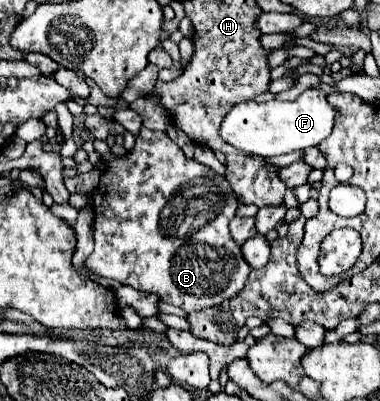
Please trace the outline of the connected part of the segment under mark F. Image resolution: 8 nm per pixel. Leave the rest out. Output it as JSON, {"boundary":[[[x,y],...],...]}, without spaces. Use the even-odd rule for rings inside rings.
{"boundary":[[[307,89],[295,101],[273,99],[265,103],[257,103],[257,101],[237,103],[225,115],[219,135],[225,143],[233,145],[243,153],[257,157],[273,157],[319,145],[331,133],[335,117],[337,117],[337,109],[327,103],[325,93],[317,89]]]}

